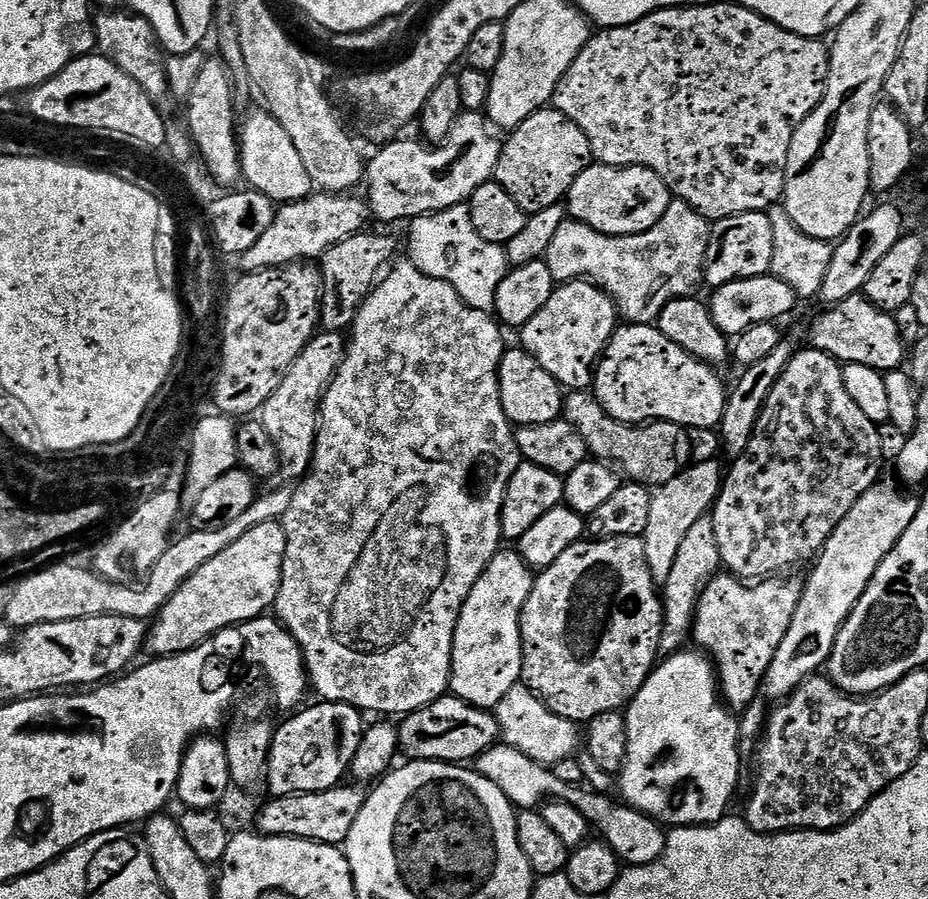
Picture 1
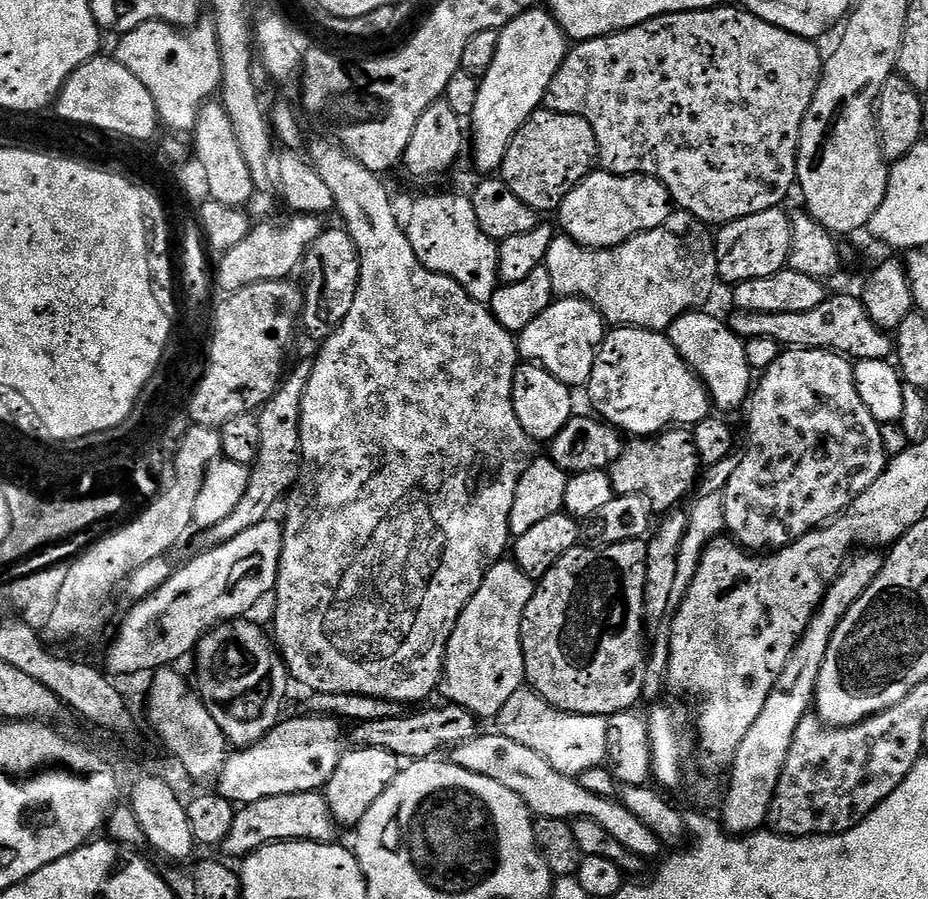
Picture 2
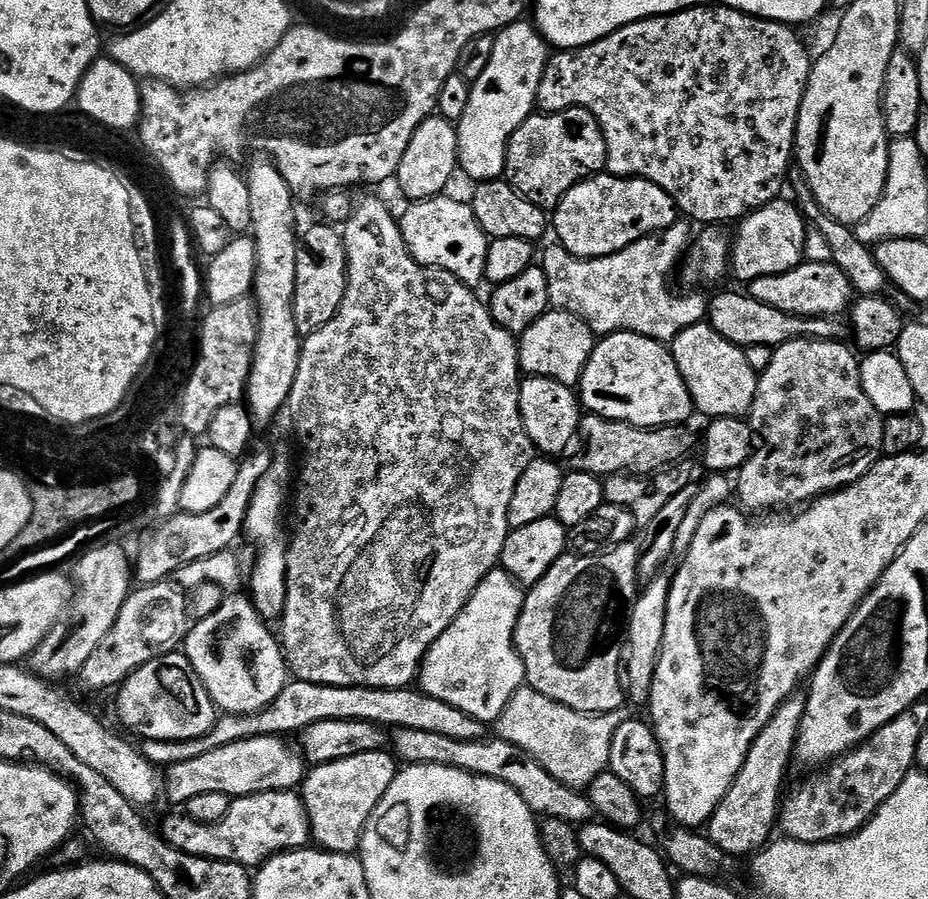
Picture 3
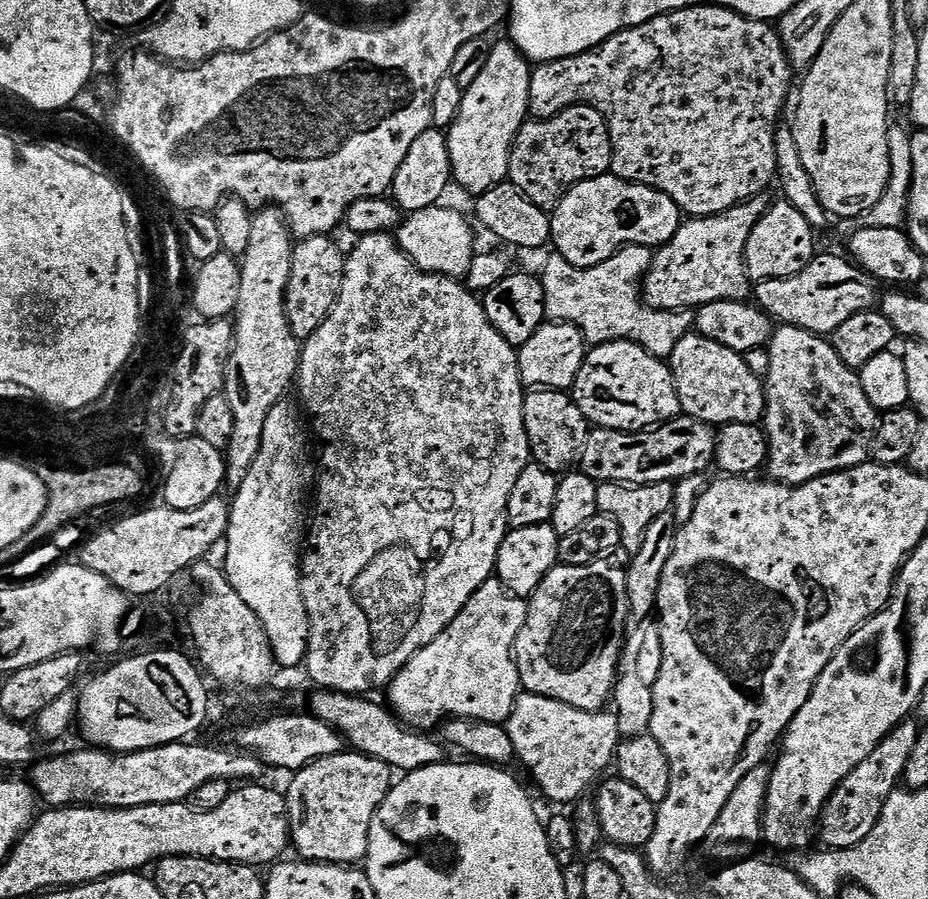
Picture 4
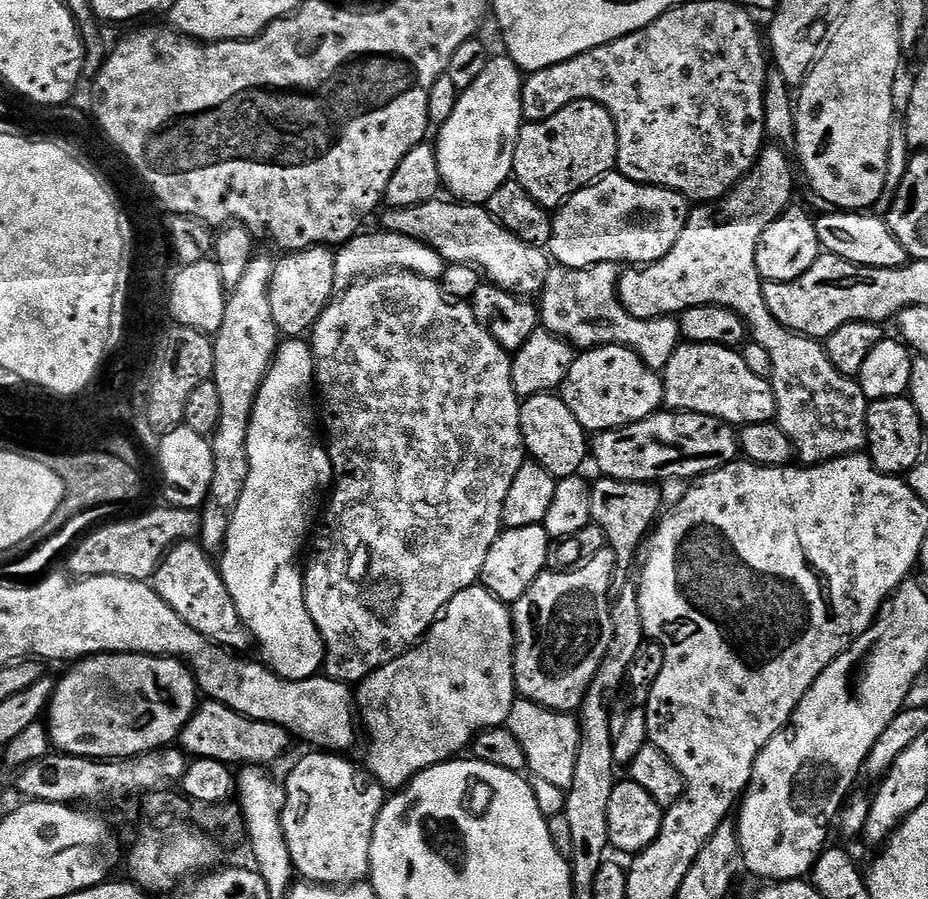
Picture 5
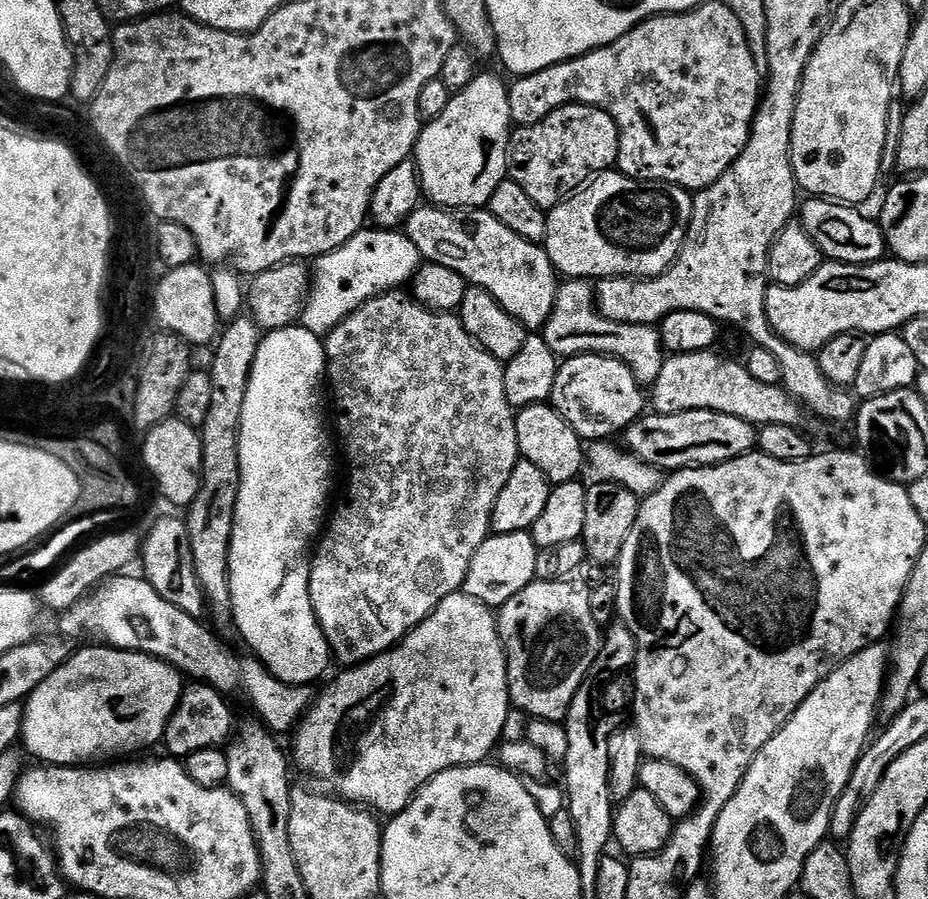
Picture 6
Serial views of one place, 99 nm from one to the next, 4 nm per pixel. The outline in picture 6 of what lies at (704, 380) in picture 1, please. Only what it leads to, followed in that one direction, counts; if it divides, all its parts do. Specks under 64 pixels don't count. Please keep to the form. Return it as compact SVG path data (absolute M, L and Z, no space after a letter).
M581 354L567 357L554 378L552 407L574 426L585 442L607 441L615 432L623 433L646 412L646 388L620 360L612 356Z

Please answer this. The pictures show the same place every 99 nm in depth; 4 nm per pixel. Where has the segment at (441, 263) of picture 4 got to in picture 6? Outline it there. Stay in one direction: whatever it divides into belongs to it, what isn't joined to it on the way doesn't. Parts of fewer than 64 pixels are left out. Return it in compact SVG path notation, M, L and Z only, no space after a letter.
M375 226L362 230L333 252L315 257L312 286L308 289L308 301L299 323L314 335L327 338L347 316L366 302L383 292L403 289L419 272L421 263L418 246L414 246L403 231Z

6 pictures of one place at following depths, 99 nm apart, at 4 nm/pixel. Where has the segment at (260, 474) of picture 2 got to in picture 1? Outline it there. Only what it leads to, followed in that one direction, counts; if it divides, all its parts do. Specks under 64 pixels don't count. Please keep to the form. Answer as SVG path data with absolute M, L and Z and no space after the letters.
M317 331L312 339L294 358L294 366L282 378L282 386L270 394L262 409L264 429L274 438L280 455L279 475L291 482L308 475L312 467L312 455L316 449L316 435L320 433L320 403L340 364L344 361L346 336L344 332Z

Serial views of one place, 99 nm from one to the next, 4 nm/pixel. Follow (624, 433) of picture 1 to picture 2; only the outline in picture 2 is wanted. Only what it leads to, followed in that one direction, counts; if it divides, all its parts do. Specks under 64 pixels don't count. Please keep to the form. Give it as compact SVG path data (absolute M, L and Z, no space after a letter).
M673 426L655 438L632 438L623 445L620 456L607 469L617 496L643 496L657 509L673 509L688 490L697 483L702 465L691 431Z

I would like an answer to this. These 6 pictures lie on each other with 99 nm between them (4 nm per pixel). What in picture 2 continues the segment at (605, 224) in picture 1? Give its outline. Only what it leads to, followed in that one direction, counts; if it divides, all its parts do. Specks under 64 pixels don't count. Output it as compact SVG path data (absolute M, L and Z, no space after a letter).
M593 170L581 184L573 186L570 194L566 194L566 198L560 204L559 231L583 248L613 248L626 242L631 236L662 226L662 222L666 222L666 218L670 218L673 211L671 194L666 190L666 186L653 176L616 176L613 172Z

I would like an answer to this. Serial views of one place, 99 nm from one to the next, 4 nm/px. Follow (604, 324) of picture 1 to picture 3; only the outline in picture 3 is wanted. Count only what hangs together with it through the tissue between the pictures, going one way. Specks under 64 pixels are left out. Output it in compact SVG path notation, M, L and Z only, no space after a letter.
M549 310L534 322L525 332L519 333L520 370L528 376L554 378L554 382L562 382L569 386L579 385L582 374L586 370L586 362L596 349L597 336L572 312Z

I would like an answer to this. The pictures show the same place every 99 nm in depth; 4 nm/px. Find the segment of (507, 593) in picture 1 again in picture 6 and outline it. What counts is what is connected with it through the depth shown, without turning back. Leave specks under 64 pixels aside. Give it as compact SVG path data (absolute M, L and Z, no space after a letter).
M458 590L454 594L450 594L446 597L446 599L444 599L443 602L441 602L441 604L439 604L439 606L434 609L433 612L420 623L420 625L418 625L418 627L412 629L412 631L409 632L408 635L405 636L395 648L388 649L387 652L384 652L380 656L374 657L373 660L365 660L363 664L345 667L343 671L344 673L342 673L341 676L338 677L337 680L334 681L333 684L321 694L321 696L319 693L319 695L313 699L312 707L304 713L304 719L296 725L294 729L294 737L296 736L296 760L294 756L294 764L295 767L297 764L298 767L305 768L306 771L313 772L316 776L332 776L336 772L336 786L340 790L339 795L357 806L367 806L373 813L376 814L385 812L385 817L388 818L397 816L397 814L399 814L399 812L401 812L401 810L403 810L405 806L407 806L407 804L415 798L416 793L420 791L420 787L422 787L423 784L429 784L429 782L432 781L438 774L442 774L451 768L463 768L466 764L485 763L485 761L491 757L488 755L490 755L491 752L493 755L493 753L497 751L498 745L501 743L503 727L506 724L507 714L510 709L510 701L508 699L508 663L506 662L506 656L504 654L504 643L500 640L500 625L498 623L498 616L493 609L488 607L488 605L464 595L463 591Z

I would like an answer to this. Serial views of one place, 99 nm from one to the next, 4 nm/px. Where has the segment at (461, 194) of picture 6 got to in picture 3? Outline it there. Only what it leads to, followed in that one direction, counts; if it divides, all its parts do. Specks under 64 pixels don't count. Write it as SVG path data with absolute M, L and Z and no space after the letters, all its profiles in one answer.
M521 18L515 24L508 24L494 36L494 54L490 54L490 62L486 65L486 71L482 78L471 81L470 102L466 105L466 114L462 114L459 124L456 125L458 134L458 165L461 173L472 179L472 182L485 180L499 180L504 175L506 166L506 150L514 130L526 122L528 116L533 115L536 108L536 95L538 86L542 82L542 74L548 65L550 45L540 34L540 29L535 23Z

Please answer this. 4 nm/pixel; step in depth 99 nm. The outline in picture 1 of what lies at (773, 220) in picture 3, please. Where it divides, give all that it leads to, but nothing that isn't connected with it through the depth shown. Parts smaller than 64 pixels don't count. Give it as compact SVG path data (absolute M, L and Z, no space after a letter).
M743 212L712 224L708 249L704 255L704 284L715 290L735 280L758 278L771 273L774 256L774 229L767 212Z

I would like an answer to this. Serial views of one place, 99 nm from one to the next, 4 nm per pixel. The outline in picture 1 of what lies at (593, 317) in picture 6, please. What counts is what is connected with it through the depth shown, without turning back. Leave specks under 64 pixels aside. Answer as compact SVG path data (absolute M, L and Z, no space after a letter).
M673 199L657 224L633 236L607 236L582 222L565 218L554 233L550 250L546 250L543 260L546 266L550 266L550 274L558 282L586 279L591 284L597 284L616 303L617 313L627 323L655 325L656 319L670 302L692 296L695 288L704 284L704 255L711 233L712 224L706 217L695 212L685 200Z

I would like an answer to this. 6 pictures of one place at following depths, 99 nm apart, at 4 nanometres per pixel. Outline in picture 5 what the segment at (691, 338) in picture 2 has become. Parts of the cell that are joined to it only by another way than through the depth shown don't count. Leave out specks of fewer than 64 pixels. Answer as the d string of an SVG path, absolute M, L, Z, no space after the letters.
M681 343L662 373L663 407L678 412L710 414L733 426L771 424L776 418L776 399L771 379L752 373L735 348L717 344Z

